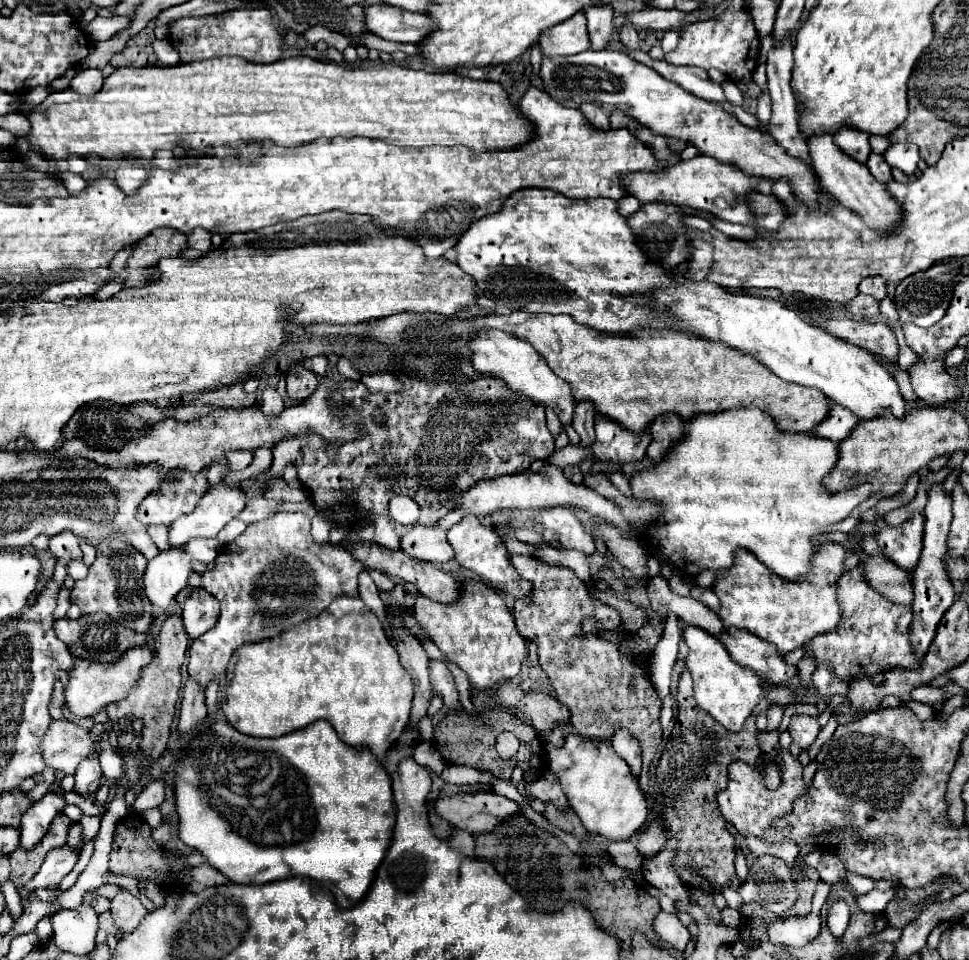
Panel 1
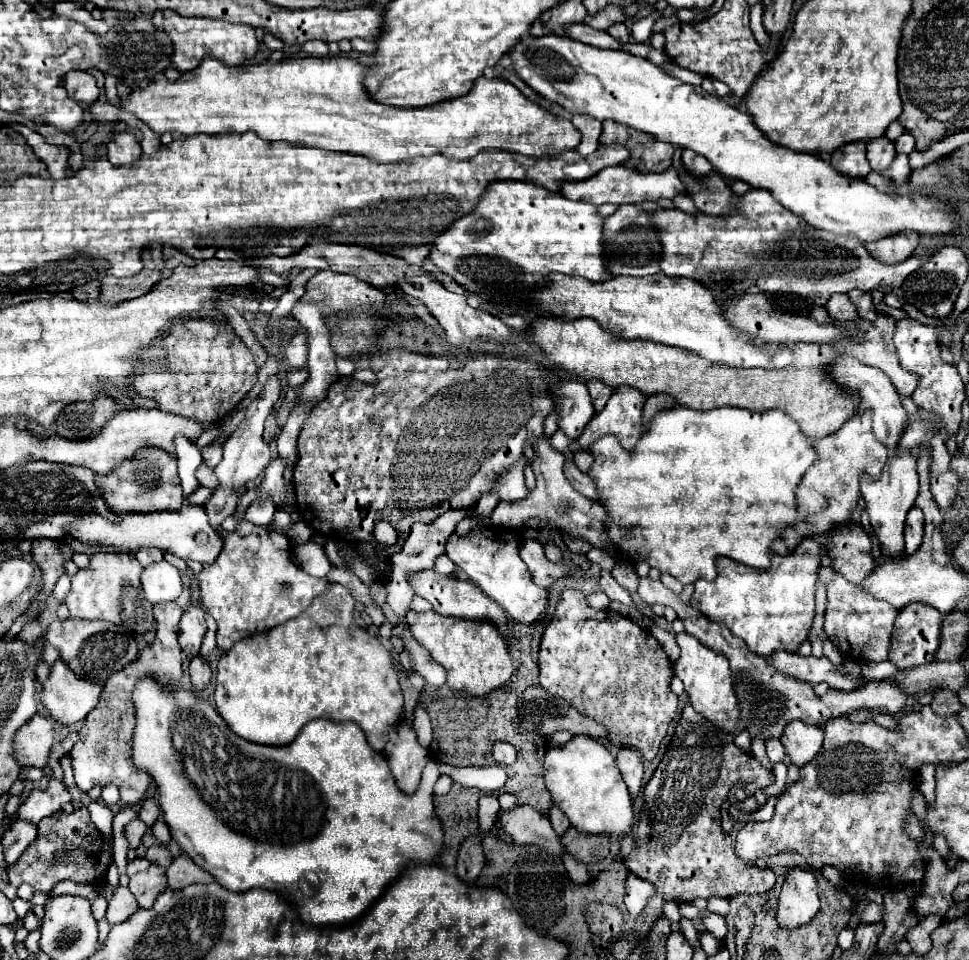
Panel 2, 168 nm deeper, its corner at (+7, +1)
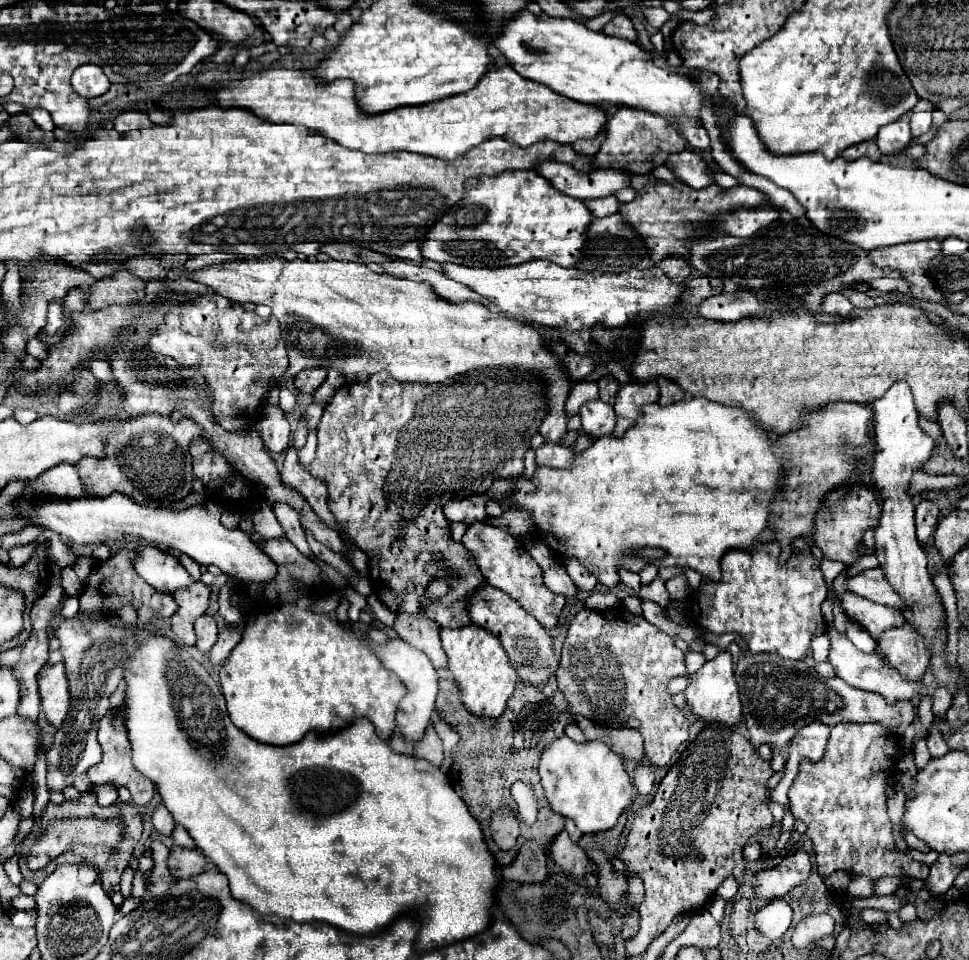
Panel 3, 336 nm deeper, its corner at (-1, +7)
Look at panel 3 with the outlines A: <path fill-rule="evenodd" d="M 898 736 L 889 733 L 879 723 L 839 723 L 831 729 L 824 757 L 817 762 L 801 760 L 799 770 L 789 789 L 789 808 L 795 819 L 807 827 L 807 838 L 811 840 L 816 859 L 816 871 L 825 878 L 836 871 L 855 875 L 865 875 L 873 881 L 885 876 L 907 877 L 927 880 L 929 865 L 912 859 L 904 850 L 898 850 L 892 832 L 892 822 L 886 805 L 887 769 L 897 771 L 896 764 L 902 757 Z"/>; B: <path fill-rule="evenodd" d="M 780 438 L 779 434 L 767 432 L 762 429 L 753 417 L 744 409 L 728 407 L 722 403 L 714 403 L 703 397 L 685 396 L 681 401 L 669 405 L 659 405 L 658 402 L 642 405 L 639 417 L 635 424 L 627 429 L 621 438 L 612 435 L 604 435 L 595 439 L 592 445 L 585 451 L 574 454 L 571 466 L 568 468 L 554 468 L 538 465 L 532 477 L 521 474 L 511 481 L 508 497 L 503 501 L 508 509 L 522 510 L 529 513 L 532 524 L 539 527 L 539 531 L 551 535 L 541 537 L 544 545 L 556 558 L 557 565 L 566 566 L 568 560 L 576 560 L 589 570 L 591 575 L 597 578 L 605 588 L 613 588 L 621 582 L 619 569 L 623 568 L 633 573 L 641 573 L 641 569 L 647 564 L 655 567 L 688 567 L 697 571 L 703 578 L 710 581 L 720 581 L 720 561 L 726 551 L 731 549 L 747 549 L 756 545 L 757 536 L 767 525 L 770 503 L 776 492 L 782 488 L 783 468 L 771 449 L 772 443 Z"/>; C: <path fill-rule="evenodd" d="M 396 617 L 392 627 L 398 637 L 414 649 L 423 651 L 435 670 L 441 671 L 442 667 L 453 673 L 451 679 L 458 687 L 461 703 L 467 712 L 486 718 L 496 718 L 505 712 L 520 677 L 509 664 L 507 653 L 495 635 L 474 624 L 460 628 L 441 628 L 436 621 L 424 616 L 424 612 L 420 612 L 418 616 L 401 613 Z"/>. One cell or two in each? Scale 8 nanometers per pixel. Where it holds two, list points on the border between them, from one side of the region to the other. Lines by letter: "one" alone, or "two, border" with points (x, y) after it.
A: one
B: one
C: two, border (442, 628), (439, 631), (439, 638), (446, 656), (446, 670)

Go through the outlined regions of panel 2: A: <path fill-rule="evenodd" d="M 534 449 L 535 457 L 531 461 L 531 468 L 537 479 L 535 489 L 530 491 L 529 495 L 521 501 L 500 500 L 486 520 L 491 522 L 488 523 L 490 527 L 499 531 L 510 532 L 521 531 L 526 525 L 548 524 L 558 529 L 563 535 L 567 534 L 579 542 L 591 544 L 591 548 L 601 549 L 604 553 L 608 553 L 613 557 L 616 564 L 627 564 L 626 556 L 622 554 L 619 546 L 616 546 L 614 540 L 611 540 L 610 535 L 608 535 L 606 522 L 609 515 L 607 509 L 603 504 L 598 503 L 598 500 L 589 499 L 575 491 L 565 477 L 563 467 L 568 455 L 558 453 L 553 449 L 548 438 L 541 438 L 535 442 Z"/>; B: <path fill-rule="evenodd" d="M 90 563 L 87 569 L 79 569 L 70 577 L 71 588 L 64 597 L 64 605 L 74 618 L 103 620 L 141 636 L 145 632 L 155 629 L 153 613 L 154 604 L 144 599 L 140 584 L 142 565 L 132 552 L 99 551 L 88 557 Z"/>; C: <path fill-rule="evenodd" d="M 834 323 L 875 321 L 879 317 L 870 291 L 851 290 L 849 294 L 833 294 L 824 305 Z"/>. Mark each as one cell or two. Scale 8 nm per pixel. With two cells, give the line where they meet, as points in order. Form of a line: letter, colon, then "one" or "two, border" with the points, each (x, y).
A: one
B: one
C: two, border (848, 294), (856, 307), (862, 319)

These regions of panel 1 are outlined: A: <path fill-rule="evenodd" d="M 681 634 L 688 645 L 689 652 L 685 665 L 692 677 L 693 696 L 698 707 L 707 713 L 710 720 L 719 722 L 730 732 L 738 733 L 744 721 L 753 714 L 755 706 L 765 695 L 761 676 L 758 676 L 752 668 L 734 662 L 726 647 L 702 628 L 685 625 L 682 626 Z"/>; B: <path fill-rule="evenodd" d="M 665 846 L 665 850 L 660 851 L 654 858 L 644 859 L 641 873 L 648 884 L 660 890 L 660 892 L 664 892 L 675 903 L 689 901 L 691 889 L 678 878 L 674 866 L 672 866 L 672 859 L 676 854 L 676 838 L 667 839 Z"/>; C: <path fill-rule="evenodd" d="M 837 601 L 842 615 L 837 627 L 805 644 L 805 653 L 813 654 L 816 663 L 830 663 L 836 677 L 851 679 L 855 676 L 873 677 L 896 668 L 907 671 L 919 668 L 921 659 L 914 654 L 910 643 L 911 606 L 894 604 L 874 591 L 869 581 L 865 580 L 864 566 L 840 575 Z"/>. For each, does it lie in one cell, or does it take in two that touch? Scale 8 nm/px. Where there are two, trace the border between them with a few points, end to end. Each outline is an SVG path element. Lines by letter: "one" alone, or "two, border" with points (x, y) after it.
A: one
B: one
C: one

